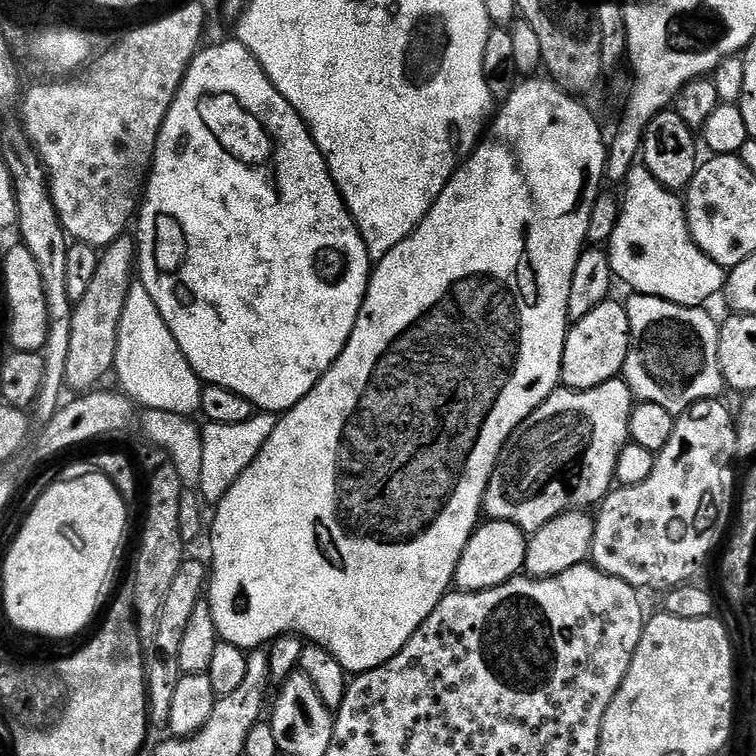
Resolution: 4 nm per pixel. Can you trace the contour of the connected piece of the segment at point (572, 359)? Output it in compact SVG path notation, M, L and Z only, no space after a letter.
M610 298L602 306L590 310L586 318L575 321L569 327L562 350L560 384L574 392L585 392L617 379L624 371L630 342L630 320L625 305L616 298Z

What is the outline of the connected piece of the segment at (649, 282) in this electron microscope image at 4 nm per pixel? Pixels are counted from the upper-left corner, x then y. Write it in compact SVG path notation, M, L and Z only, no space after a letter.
M637 164L628 171L622 185L624 196L621 195L617 224L607 243L606 251L610 258L613 277L630 287L633 293L662 298L680 306L703 307L710 298L720 293L726 286L726 270L697 244L694 244L689 232L687 207L683 199L671 189L663 187L648 168Z

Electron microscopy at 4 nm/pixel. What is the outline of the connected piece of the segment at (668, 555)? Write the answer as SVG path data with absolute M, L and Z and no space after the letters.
M720 398L700 400L695 404L691 404L680 415L677 415L674 434L670 434L670 442L666 442L666 446L658 453L654 462L654 470L650 470L650 478L646 478L646 482L638 482L638 486L630 486L629 488L623 486L613 487L612 491L604 497L594 516L596 525L594 526L590 560L607 576L622 578L622 582L626 582L637 590L653 588L654 591L660 594L665 590L674 589L680 585L687 585L693 579L691 576L703 566L704 559L715 550L716 543L719 542L720 535L724 532L724 511L728 508L728 488L724 485L724 479L727 478L728 471L732 468L732 460L735 461L737 459L736 418L733 409L728 409L722 401L723 399Z

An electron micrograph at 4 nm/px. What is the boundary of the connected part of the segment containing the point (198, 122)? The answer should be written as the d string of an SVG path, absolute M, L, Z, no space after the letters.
M229 38L221 44L201 47L184 75L184 81L176 92L174 102L164 119L156 153L152 159L152 171L148 173L142 203L138 208L138 280L146 294L158 306L158 314L170 326L174 342L182 350L186 362L195 370L205 385L222 386L252 404L261 412L283 414L302 402L310 390L314 390L321 378L332 369L332 363L340 357L348 345L350 334L356 325L358 314L368 292L368 278L374 267L368 259L368 251L360 232L352 221L352 215L344 207L344 199L328 173L324 155L318 150L307 124L278 94L262 66L239 40Z

